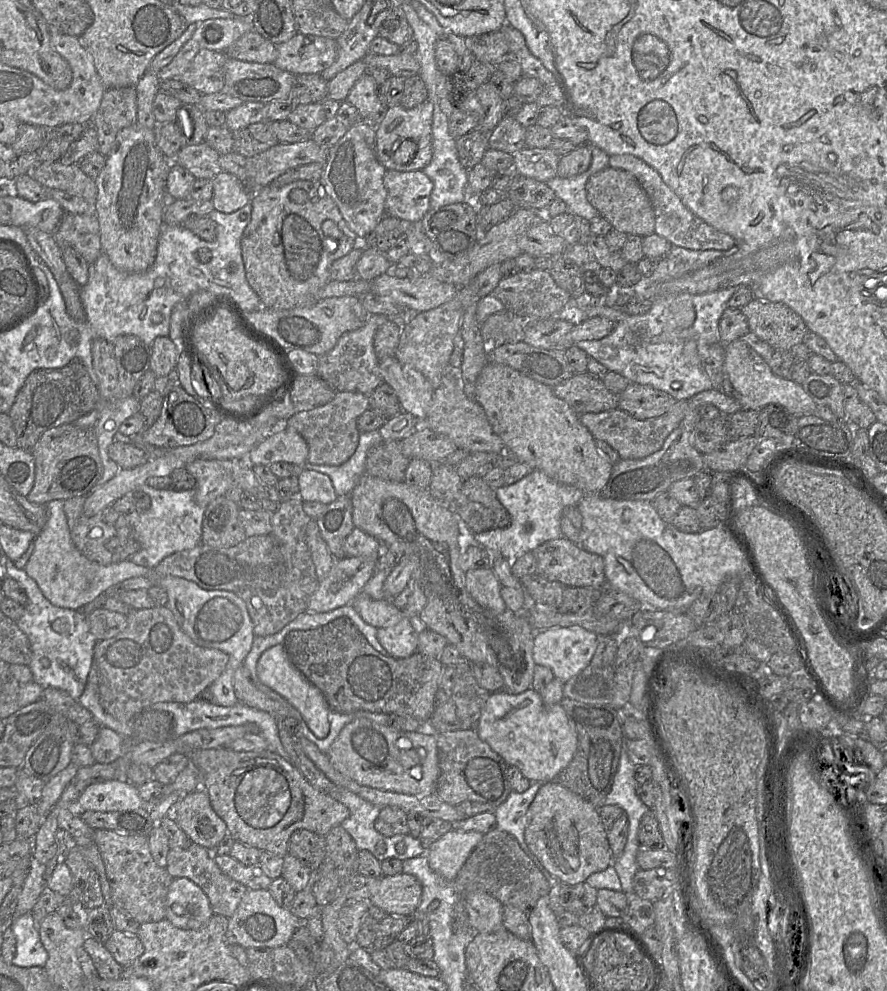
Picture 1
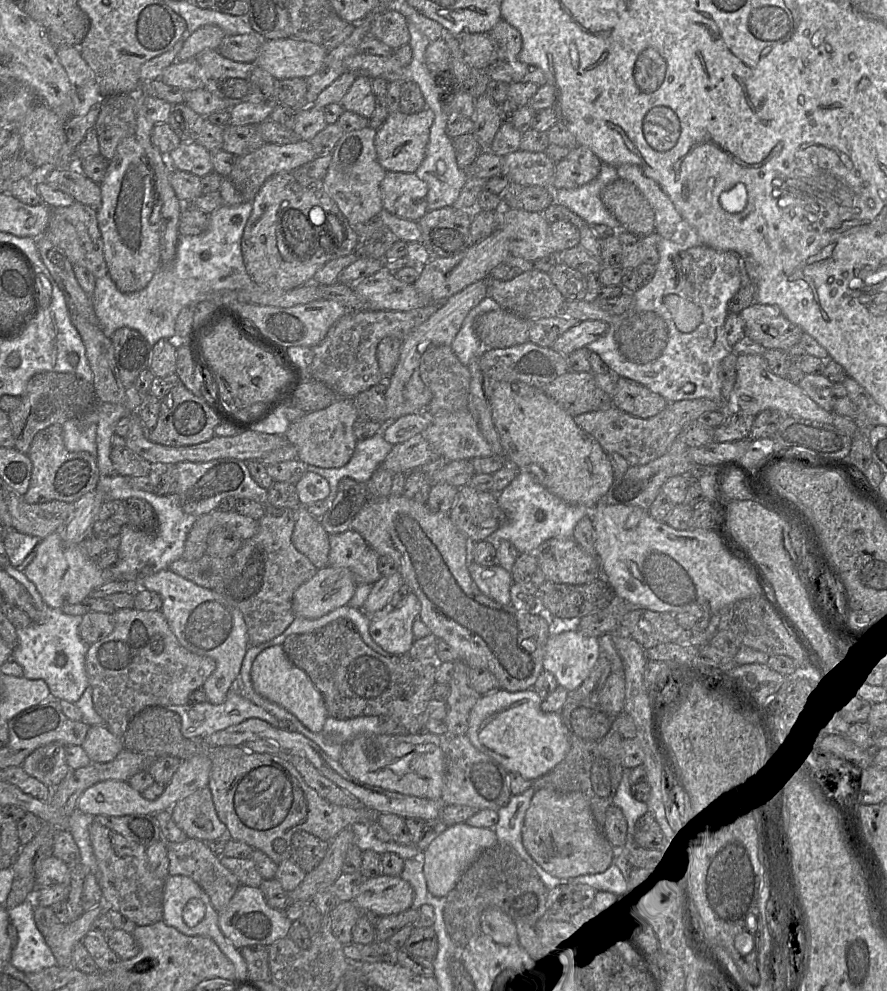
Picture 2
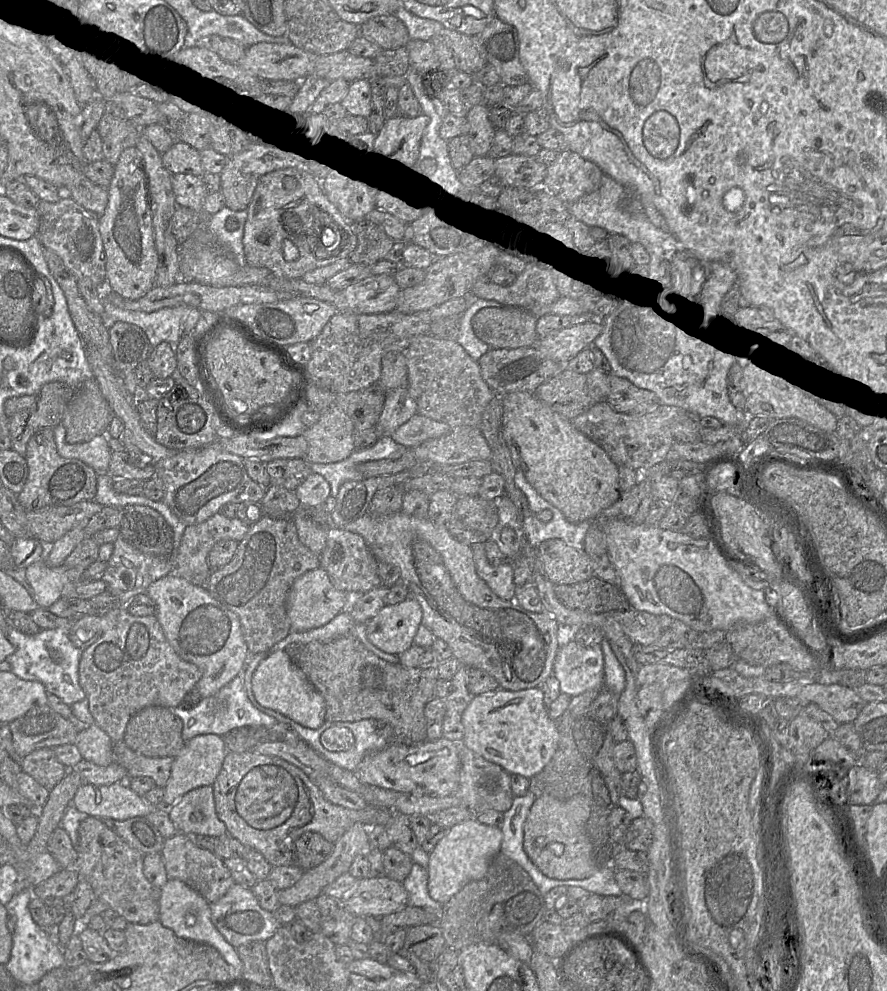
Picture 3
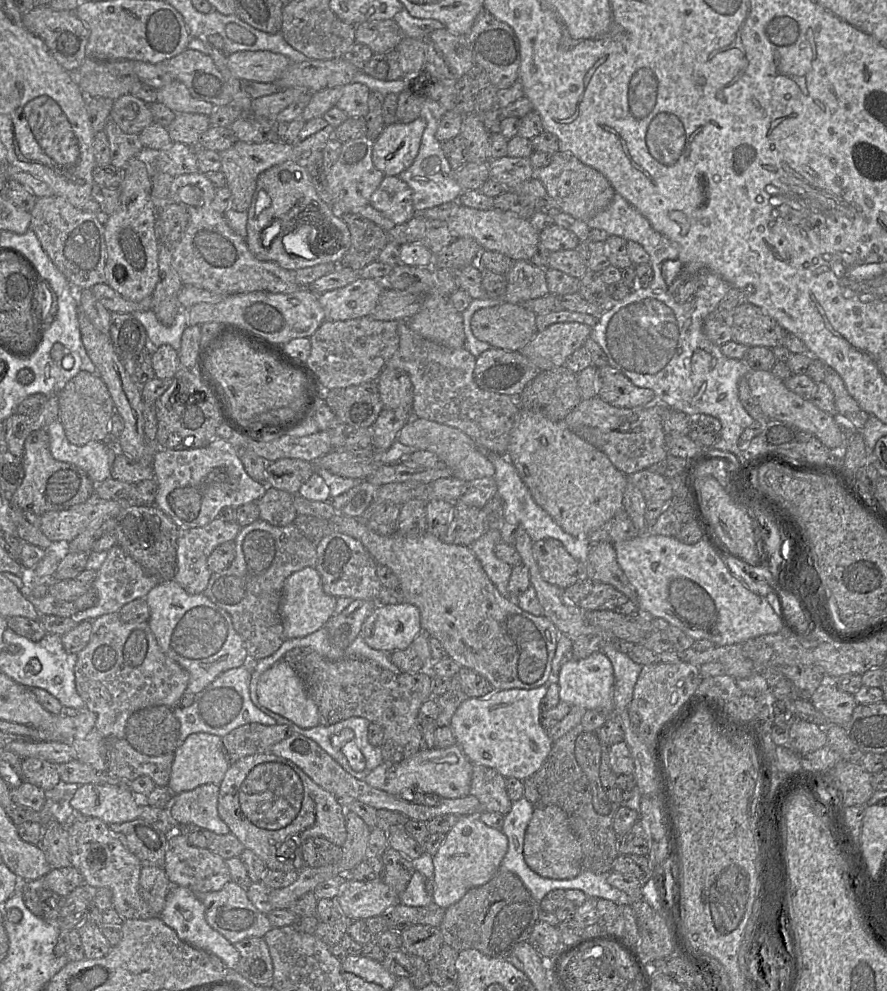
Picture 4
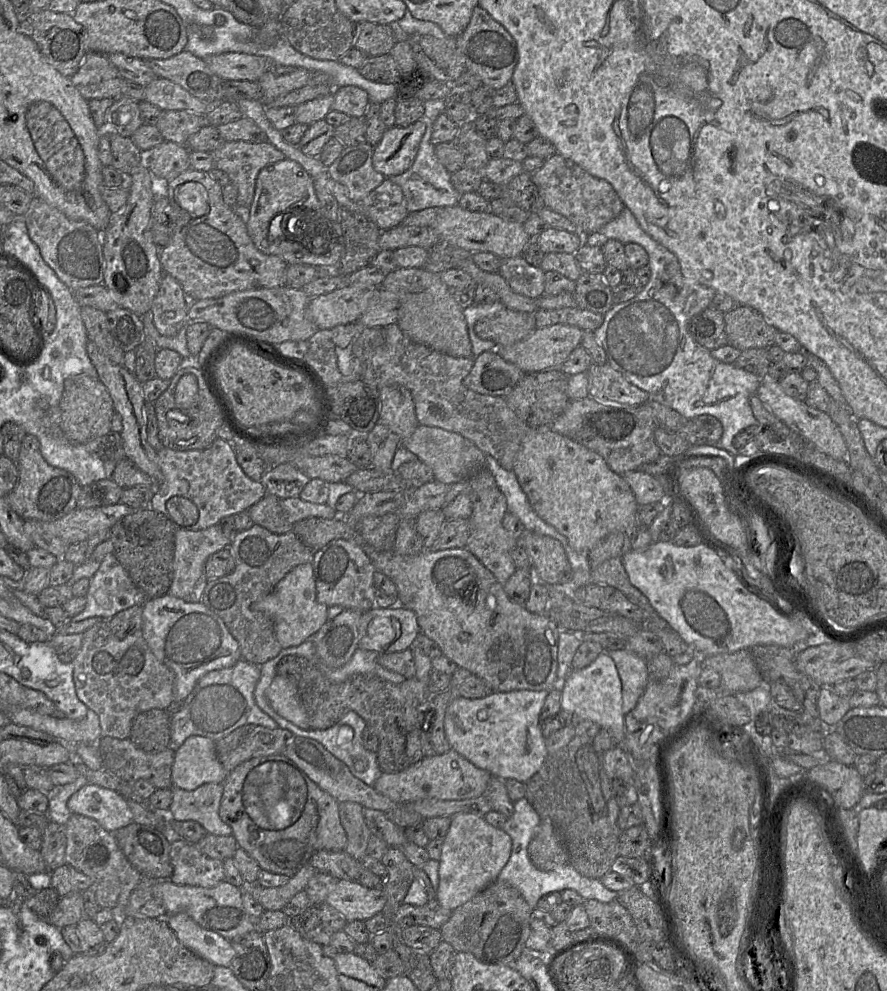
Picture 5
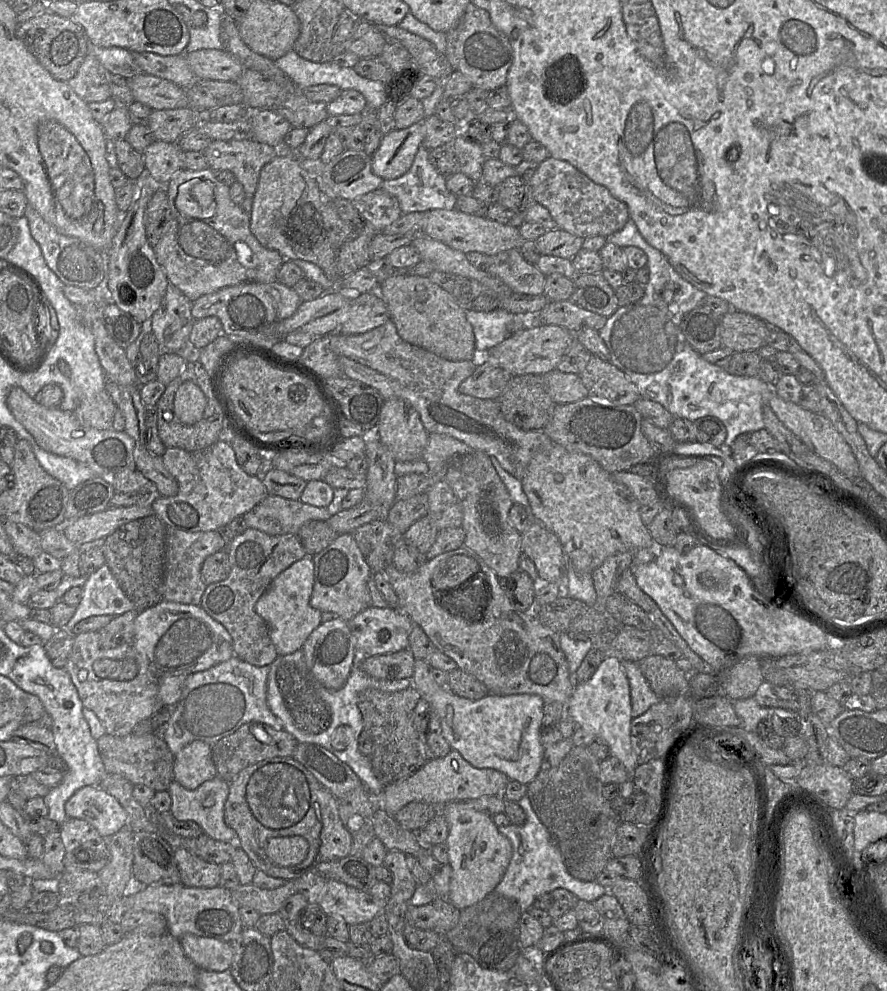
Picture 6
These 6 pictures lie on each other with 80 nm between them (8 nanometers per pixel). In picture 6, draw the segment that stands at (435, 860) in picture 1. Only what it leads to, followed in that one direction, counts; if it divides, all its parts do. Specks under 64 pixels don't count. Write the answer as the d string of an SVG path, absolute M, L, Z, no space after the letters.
M452 801L439 807L448 823L448 864L452 868L447 900L462 910L494 891L512 857L509 839L499 832L492 816L476 811L464 801Z

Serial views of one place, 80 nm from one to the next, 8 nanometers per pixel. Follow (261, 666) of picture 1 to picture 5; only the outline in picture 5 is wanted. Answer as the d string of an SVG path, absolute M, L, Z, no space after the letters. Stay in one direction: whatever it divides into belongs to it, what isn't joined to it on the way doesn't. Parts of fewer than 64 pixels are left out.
M276 675L266 690L266 698L271 708L281 717L302 729L310 729L307 715L290 680Z

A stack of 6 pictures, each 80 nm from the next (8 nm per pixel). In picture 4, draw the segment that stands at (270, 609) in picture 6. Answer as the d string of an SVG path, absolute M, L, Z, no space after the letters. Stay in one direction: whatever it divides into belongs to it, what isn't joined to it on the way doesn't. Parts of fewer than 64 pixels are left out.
M314 567L294 572L284 582L280 614L286 639L305 637L324 627L333 616L337 598L324 592L319 573Z

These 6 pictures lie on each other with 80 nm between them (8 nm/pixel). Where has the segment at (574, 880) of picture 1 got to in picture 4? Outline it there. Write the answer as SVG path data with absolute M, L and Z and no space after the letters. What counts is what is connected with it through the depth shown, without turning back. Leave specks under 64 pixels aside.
M557 806L534 808L524 838L524 859L542 877L556 880L575 878L582 871L582 851L573 834L567 814Z

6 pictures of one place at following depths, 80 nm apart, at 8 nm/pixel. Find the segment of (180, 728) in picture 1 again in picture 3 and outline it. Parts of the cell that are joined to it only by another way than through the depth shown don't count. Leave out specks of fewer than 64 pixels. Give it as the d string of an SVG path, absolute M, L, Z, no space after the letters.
M244 669L215 695L203 698L194 708L185 709L181 705L170 707L172 712L182 720L182 736L185 742L198 735L214 734L223 737L233 729L242 726L272 727L278 722L251 703L244 687L243 672Z

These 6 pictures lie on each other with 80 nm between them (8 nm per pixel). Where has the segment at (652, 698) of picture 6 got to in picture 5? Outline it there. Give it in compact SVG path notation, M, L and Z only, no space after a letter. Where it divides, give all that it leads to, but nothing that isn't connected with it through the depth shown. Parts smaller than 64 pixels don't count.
M628 649L604 652L615 662L622 685L622 711L626 715L634 709L649 682L647 661Z

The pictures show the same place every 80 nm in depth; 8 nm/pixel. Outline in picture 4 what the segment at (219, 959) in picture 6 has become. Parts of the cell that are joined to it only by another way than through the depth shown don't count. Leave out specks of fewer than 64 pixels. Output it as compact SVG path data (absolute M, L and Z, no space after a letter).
M171 886L159 916L167 926L176 932L180 940L214 954L228 969L236 970L240 958L238 950L222 934L209 926L205 918L204 905L196 893L182 886Z

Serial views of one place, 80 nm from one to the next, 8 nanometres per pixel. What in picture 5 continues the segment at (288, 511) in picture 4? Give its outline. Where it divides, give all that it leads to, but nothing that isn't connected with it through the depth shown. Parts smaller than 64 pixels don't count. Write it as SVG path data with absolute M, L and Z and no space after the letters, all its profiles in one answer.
M266 494L249 509L249 515L254 524L274 534L281 535L293 530L293 524L281 506L281 499L274 495Z

